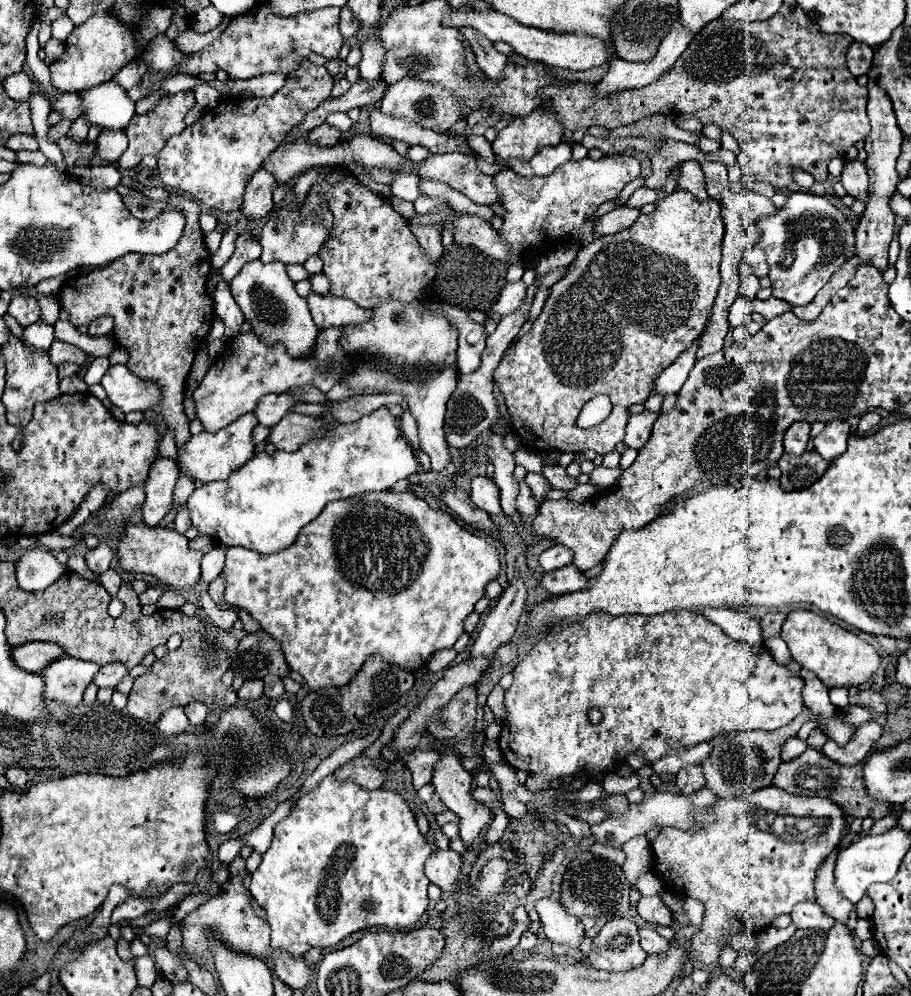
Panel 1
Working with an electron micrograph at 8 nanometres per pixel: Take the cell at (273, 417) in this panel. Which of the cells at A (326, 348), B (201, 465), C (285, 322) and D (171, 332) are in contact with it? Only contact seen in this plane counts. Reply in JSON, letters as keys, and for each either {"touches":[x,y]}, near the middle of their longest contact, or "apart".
{"A":{"touches":[265,395]},"B":{"touches":[256,417]},"C":"apart","D":"apart"}

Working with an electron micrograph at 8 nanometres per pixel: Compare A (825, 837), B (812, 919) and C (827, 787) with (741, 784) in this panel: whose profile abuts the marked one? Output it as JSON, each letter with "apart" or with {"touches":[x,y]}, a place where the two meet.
{"A":{"touches":[744,793]},"B":"apart","C":{"touches":[775,773]}}

